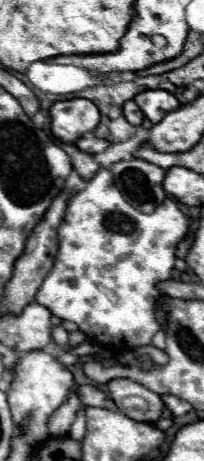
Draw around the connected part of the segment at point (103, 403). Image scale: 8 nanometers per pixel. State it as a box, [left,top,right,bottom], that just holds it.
[75,385,115,409]

